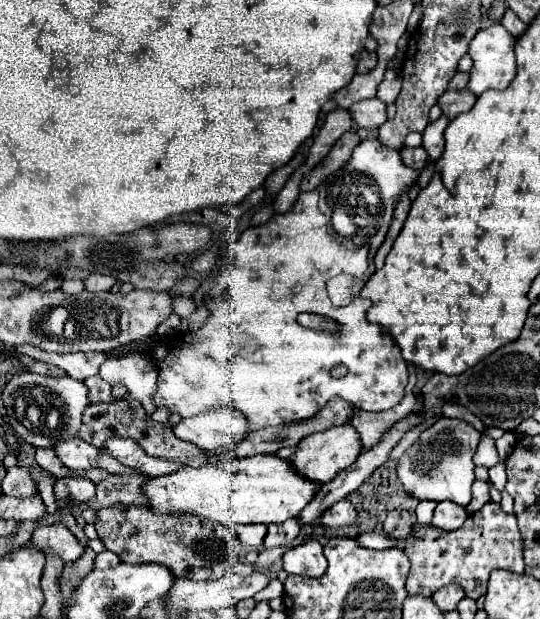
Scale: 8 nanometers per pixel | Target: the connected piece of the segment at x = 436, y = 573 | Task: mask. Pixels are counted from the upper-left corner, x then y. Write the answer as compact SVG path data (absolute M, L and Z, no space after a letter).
M488 502L480 512L470 514L462 528L442 532L432 526L416 524L406 540L404 552L410 558L410 574L406 590L412 596L432 596L446 584L458 584L466 590L468 598L478 600L486 594L488 576L492 570L508 570L514 574L524 572L522 538L514 514L504 514L500 504Z

